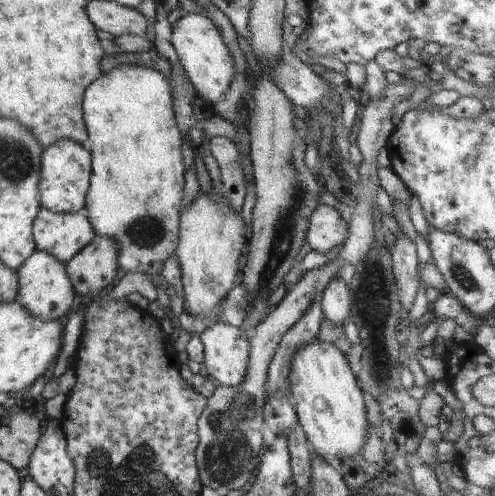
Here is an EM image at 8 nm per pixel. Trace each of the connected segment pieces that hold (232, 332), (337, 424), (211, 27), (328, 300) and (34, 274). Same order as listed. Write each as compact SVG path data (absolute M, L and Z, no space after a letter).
M223 322L210 325L200 335L204 368L218 386L238 386L248 370L249 336L240 327Z
M314 340L296 350L290 360L288 386L296 402L296 416L305 432L313 453L320 458L338 458L340 461L358 454L368 438L368 419L357 378L348 360L334 346Z
M184 13L172 25L170 44L177 52L180 65L196 88L198 96L211 106L222 100L234 80L234 60L230 56L230 50L224 46L224 40L212 20L202 13Z
M341 275L336 276L321 294L320 306L324 312L324 318L334 324L343 326L350 317L351 302L349 296L349 286L344 282Z
M35 250L32 256L26 260L17 270L18 273L18 299L32 314L34 318L42 322L52 322L52 320L64 320L70 312L76 292L72 288L70 276L66 272L65 264L58 262L54 256L48 252Z

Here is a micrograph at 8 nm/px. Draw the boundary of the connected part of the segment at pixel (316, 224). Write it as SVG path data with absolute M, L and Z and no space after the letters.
M320 204L310 216L306 242L314 252L328 254L332 248L346 240L348 232L349 228L342 215L334 207Z

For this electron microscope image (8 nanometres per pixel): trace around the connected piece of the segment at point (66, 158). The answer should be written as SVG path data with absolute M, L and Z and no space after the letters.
M67 138L54 142L43 149L41 156L37 193L41 206L55 213L83 212L90 178L92 178L90 151Z

